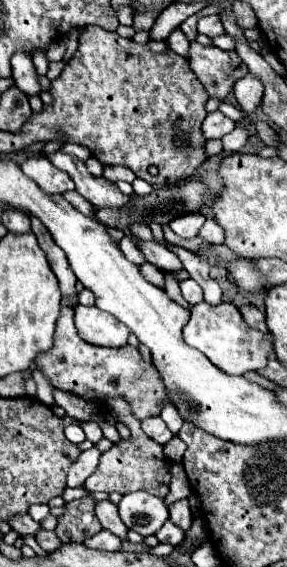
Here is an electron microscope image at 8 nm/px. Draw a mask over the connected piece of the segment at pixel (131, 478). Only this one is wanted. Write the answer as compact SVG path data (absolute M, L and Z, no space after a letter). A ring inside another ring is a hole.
M111 398L109 410L117 422L123 422L131 430L131 438L113 444L107 452L101 454L97 470L85 480L85 490L89 490L89 492L119 492L119 494L145 490L153 496L165 498L169 492L169 482L171 482L171 462L165 458L163 446L155 444L151 438L145 436L145 432L141 430L141 422L137 422L131 416L131 408L127 408L125 400Z

